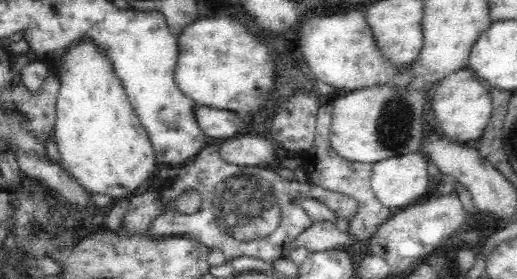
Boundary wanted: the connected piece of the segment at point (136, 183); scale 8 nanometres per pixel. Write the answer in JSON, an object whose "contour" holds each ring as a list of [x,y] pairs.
{"contour":[[[91,39],[74,42],[65,52],[58,66],[60,82],[56,100],[54,141],[68,173],[86,190],[107,194],[114,202],[130,198],[142,191],[159,169],[147,131],[140,123],[127,93],[115,75],[111,62]]]}

